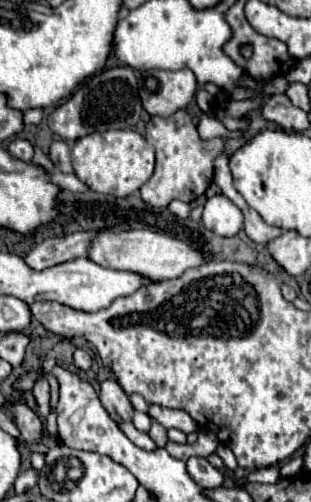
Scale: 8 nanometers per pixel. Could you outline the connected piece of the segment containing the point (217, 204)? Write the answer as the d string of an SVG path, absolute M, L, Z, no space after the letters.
M216 194L204 204L202 224L218 236L236 236L242 228L242 212L224 194Z

